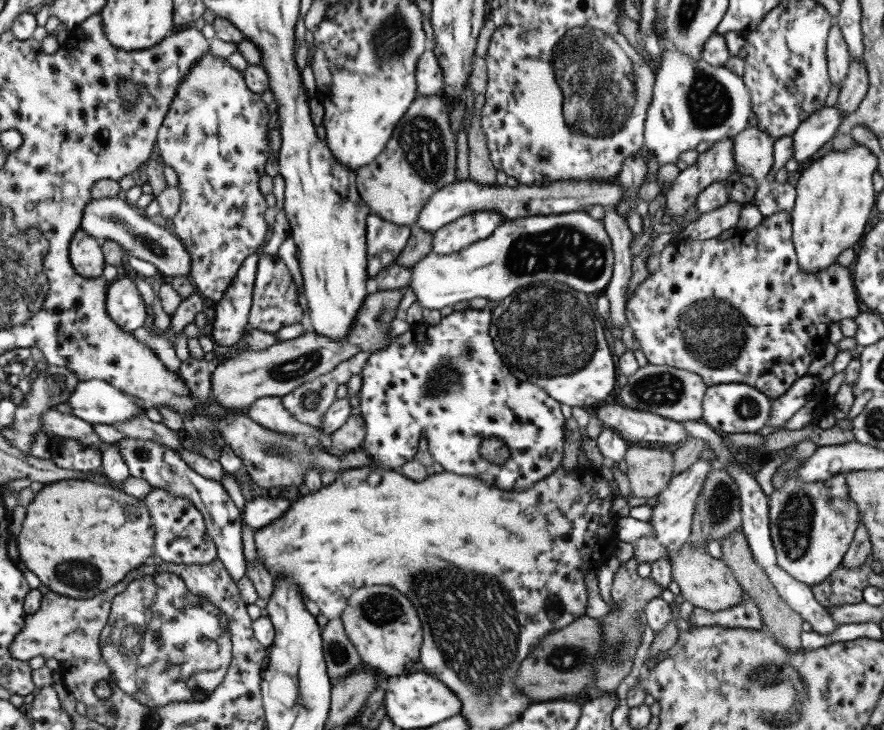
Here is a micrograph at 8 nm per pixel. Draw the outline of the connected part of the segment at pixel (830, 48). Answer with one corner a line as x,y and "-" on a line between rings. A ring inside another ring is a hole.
834,24
827,38
827,68
834,86
841,86
848,74
851,57
842,31

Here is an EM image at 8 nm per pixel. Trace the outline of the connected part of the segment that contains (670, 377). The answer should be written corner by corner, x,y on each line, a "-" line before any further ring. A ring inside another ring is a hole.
647,363
627,377
626,384
617,387
615,392
617,402
626,406
626,408
658,414
678,422
702,420
702,401
708,386
706,386
702,377
696,373
672,366

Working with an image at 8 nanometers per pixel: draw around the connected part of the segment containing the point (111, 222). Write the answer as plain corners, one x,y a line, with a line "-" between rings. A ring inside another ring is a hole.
100,198
90,200
82,212
80,228
99,240
110,239
122,245
128,254
137,256
142,261
153,264
160,275
190,277
192,271
192,257
184,243
166,227
152,222
150,218
138,213
138,208
126,200
114,198

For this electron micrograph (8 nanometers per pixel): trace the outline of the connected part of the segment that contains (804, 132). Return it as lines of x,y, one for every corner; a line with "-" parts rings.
824,106
806,118
794,131
792,158
803,166
828,142
841,126
842,115
836,106

